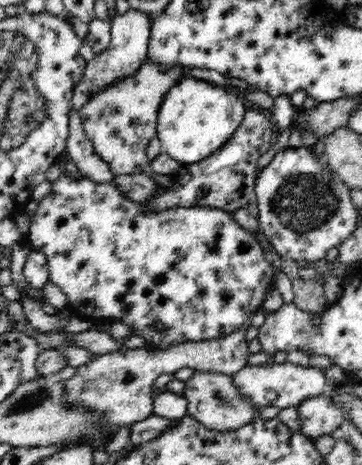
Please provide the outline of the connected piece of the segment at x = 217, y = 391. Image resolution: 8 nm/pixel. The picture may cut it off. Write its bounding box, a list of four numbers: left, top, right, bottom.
[184,372,262,431]

